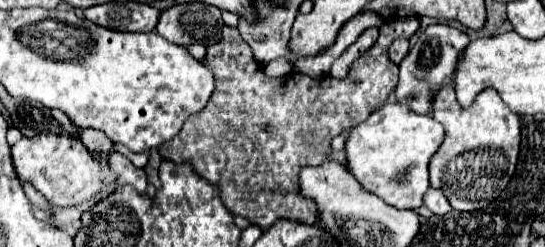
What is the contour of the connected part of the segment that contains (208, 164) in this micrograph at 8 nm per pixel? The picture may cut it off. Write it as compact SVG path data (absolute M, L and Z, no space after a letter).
M417 17L383 23L383 27L379 27L379 39L375 41L375 45L367 49L351 65L351 71L345 79L333 79L333 77L311 79L301 73L289 73L287 77L281 79L267 79L263 75L263 69L255 63L251 49L241 39L239 31L225 27L223 39L215 45L209 45L207 57L201 61L215 75L215 93L203 111L187 119L179 135L175 135L173 139L169 139L159 147L161 157L177 165L189 161L191 169L199 173L199 177L207 179L211 185L221 189L219 199L233 215L241 215L249 223L259 225L263 231L267 231L279 219L291 219L291 221L313 225L315 203L299 197L297 193L299 169L305 165L319 165L327 159L335 159L337 163L345 165L345 153L343 151L333 153L329 145L331 139L341 135L345 129L359 125L373 111L385 105L385 101L389 99L391 91L397 85L397 79L381 79L381 61L383 57L387 59L387 49L397 37L405 37L405 39L413 37L419 25L421 21Z

